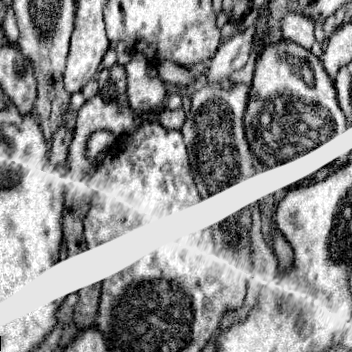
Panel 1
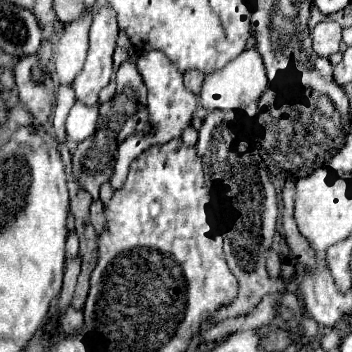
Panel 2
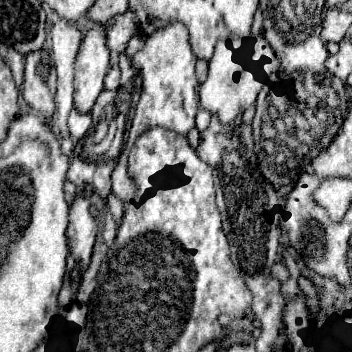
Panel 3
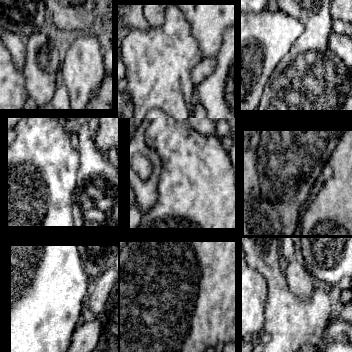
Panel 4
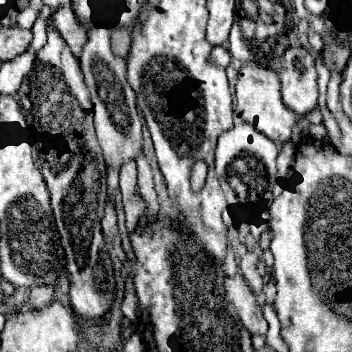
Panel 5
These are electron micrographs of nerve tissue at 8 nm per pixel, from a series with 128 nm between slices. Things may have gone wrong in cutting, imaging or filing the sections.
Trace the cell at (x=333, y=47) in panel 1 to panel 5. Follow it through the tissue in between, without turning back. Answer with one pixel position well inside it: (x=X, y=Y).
(x=7, y=43)

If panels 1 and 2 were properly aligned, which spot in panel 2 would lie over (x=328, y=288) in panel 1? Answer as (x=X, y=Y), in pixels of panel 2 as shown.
(x=327, y=274)

